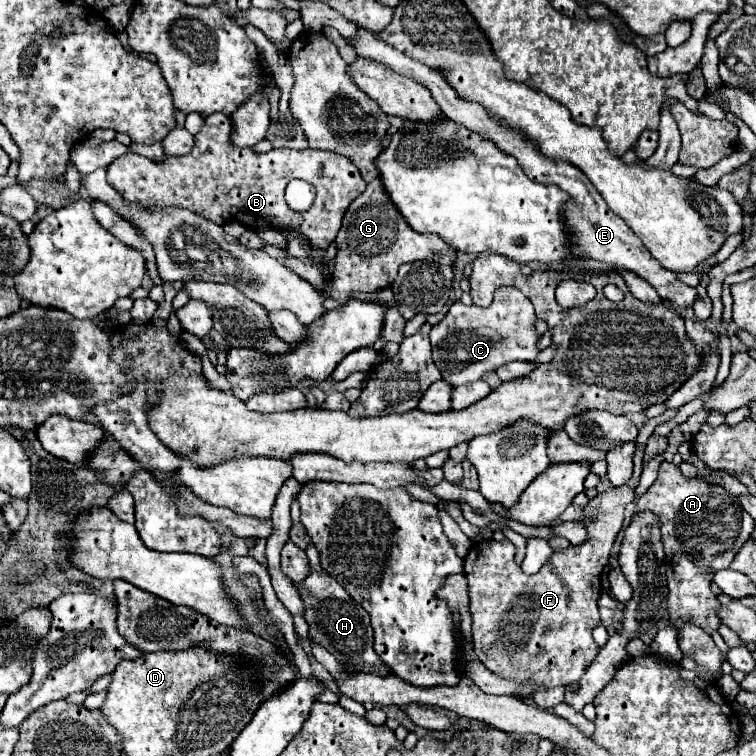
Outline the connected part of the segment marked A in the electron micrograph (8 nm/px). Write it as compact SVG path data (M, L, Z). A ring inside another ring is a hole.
M662 462L656 482L644 496L638 498L634 514L640 512L652 512L660 520L670 590L668 614L672 626L680 630L686 622L690 622L712 636L720 628L720 620L716 616L720 602L710 590L712 576L718 570L730 568L734 556L750 540L754 528L752 516L744 512L738 496L700 478L686 478L678 466L668 462Z

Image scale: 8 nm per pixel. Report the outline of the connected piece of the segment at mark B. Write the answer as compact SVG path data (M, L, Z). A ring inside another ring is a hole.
M212 114L204 120L202 130L194 136L196 142L194 142L192 152L188 152L186 156L178 156L178 158L166 158L164 162L152 162L140 154L122 156L120 160L112 162L108 168L108 184L128 204L138 204L148 210L160 210L160 208L172 208L172 206L188 208L190 212L196 212L198 216L210 222L216 222L220 226L224 226L226 222L240 222L252 228L254 232L264 230L264 228L296 230L302 236L306 236L306 240L314 248L326 250L334 242L340 230L340 224L342 224L342 216L348 210L350 202L356 200L366 188L366 182L360 176L358 168L348 158L336 156L328 150L306 148L306 150L270 150L266 154L256 154L250 148L232 146L230 132L232 132L230 118L224 114ZM294 178L302 178L316 188L316 200L306 212L290 210L290 206L284 200L286 184Z

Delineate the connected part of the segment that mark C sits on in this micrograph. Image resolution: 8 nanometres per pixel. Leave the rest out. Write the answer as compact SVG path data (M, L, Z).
M512 286L498 288L488 308L454 302L444 320L430 332L434 364L442 372L442 380L450 386L462 386L514 360L536 364L538 336L534 332L534 322L536 314L532 302Z

